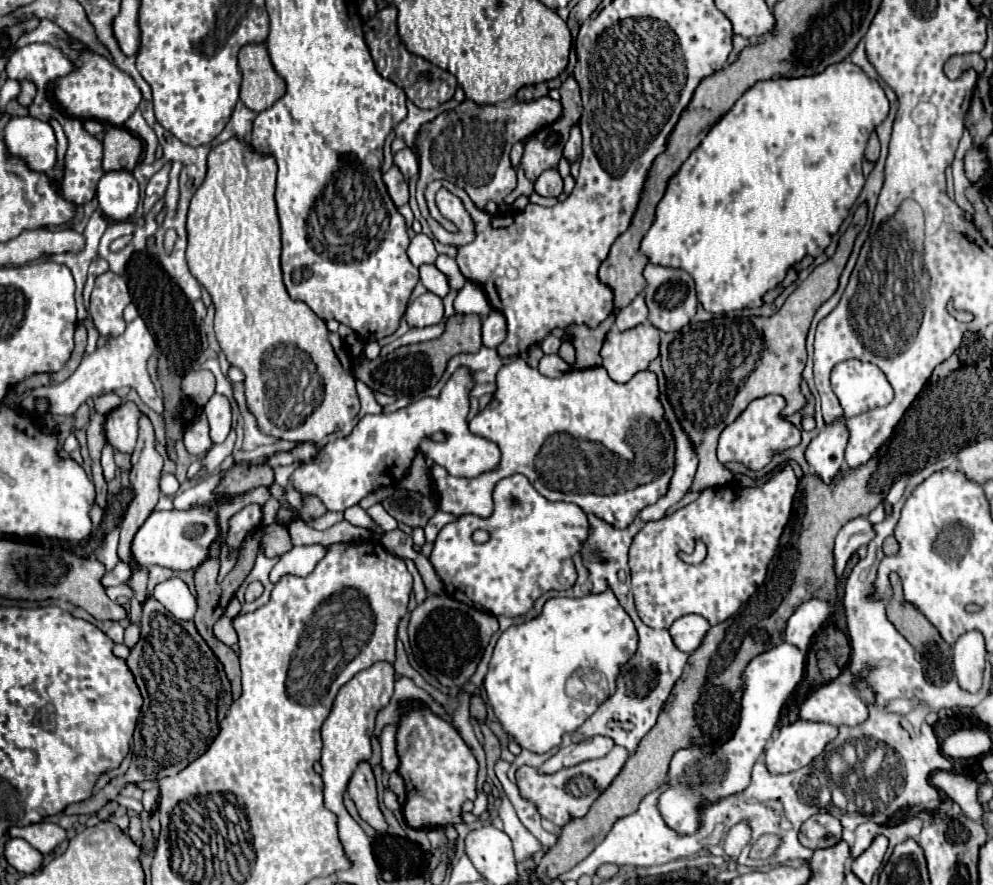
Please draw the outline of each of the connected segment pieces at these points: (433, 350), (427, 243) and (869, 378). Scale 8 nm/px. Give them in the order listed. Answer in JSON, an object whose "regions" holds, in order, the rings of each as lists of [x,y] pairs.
{"regions":[[[[456,313],[448,319],[446,331],[442,333],[442,337],[432,339],[432,341],[424,341],[424,343],[412,343],[412,345],[404,345],[400,349],[396,349],[394,353],[388,353],[386,357],[378,357],[374,361],[366,361],[362,359],[362,363],[358,367],[354,367],[354,375],[356,379],[364,381],[372,391],[380,391],[386,395],[396,395],[402,397],[408,395],[418,395],[424,393],[426,389],[434,387],[440,377],[446,371],[446,363],[464,351],[478,351],[482,347],[482,339],[480,339],[480,327],[482,327],[482,317],[480,315],[462,315]]],[[[418,233],[410,241],[410,245],[408,245],[408,257],[410,257],[410,261],[412,261],[414,267],[420,267],[424,263],[434,263],[436,257],[438,257],[438,253],[434,249],[432,239],[426,237],[424,233]]],[[[858,359],[842,361],[832,369],[830,381],[846,417],[884,407],[892,399],[892,387],[886,375],[872,363]]]]}

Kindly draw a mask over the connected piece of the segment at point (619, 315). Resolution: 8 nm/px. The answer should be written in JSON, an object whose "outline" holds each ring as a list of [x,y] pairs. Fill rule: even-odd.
{"outline":[[[638,295],[630,305],[616,311],[614,325],[618,331],[626,331],[626,329],[632,329],[640,323],[646,323],[646,319],[648,319],[648,309],[644,303],[644,295]]]}

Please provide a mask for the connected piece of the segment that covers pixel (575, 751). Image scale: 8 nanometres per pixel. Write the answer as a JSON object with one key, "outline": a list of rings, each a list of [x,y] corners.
{"outline":[[[602,735],[588,737],[588,739],[582,739],[582,741],[572,743],[568,747],[562,747],[538,771],[540,773],[556,773],[556,771],[560,771],[564,767],[572,767],[572,765],[578,765],[578,763],[588,761],[588,759],[604,757],[606,753],[612,751],[612,747],[614,747],[612,739],[606,739]]]}

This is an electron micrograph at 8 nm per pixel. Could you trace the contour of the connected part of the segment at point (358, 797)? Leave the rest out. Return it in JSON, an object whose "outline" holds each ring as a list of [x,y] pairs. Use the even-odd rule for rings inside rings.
{"outline":[[[358,763],[354,775],[350,777],[350,783],[346,787],[346,793],[356,803],[358,813],[364,821],[368,821],[378,833],[386,831],[386,821],[378,809],[376,799],[376,779],[370,769],[370,763]]]}

